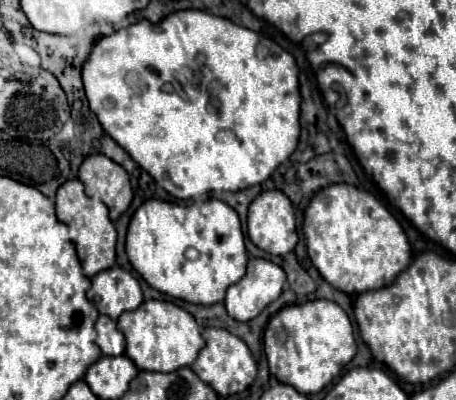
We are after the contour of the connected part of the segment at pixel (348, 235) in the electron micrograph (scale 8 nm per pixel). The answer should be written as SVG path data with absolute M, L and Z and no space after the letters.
M346 183L324 187L312 197L310 205L304 211L304 235L306 235L308 255L314 267L334 289L344 291L348 295L360 295L366 291L390 287L390 283L394 283L394 279L412 261L408 239L400 223L392 217L392 213L372 193L360 191L354 185L346 185Z

